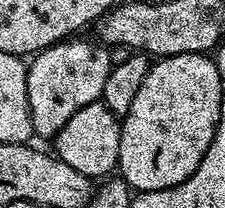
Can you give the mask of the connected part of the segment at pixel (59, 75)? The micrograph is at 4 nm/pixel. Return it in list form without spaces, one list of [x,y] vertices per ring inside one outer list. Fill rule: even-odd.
[[[66,39],[35,54],[27,66],[28,113],[33,134],[55,138],[60,128],[82,107],[101,100],[110,68],[109,50],[88,41]]]

